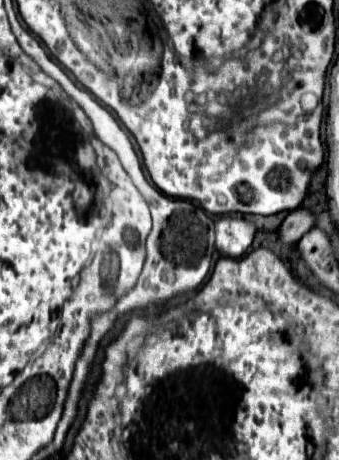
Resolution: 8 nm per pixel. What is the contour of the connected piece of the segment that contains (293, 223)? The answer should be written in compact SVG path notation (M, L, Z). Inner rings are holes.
M297 208L279 226L279 240L283 244L295 244L311 228L313 228L313 214L303 208Z

